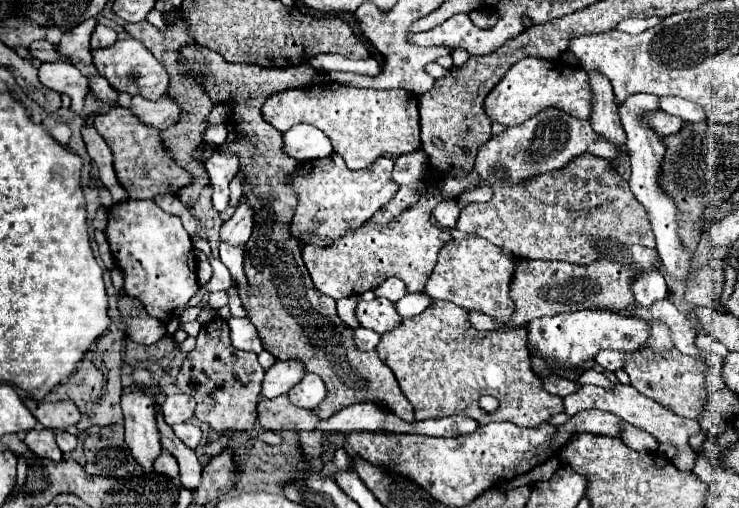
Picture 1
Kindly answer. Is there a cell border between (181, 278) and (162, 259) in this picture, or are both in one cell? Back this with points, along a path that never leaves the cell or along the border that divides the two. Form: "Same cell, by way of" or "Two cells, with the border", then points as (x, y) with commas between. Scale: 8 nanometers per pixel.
Same cell, by way of (174, 269)

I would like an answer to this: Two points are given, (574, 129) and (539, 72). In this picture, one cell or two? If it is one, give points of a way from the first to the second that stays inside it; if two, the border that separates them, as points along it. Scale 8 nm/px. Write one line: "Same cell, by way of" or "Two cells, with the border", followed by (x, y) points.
Two cells, with the border (507, 127), (519, 126), (532, 118), (532, 116), (539, 114), (543, 109), (547, 109), (547, 107), (564, 110), (565, 113), (579, 119), (589, 119)

